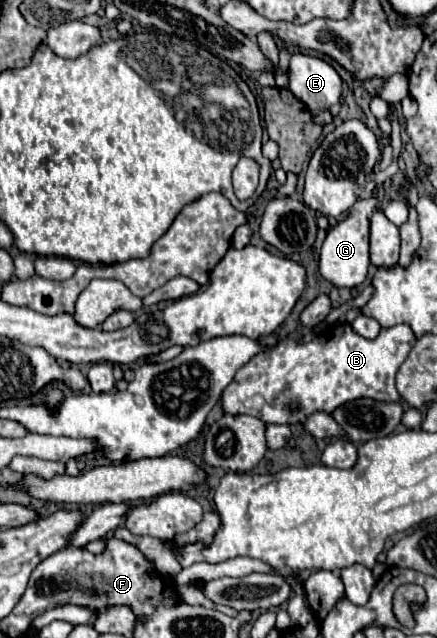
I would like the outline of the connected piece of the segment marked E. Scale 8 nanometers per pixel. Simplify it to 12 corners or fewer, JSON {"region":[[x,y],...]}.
{"region":[[291,55],[289,89],[309,111],[341,99],[341,77],[323,59]]}

